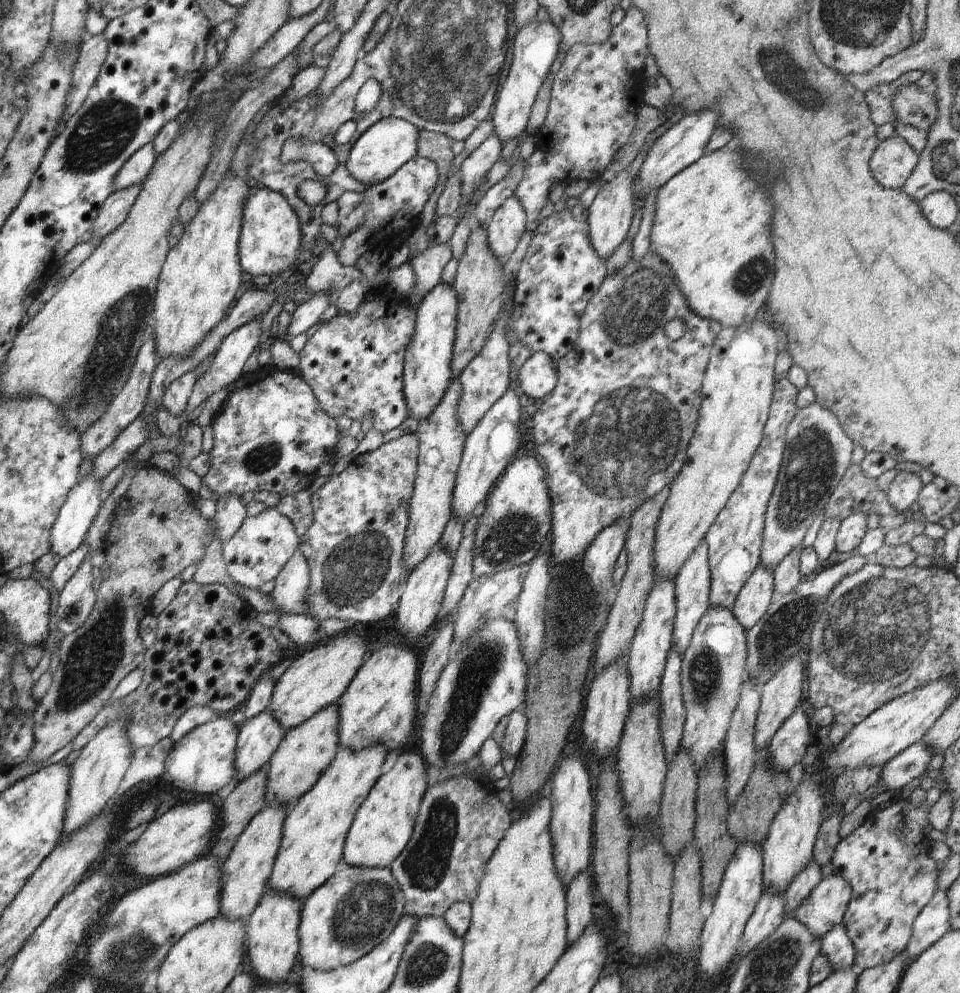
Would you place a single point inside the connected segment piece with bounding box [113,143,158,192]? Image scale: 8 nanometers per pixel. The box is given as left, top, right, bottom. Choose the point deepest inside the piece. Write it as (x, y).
(134, 171)

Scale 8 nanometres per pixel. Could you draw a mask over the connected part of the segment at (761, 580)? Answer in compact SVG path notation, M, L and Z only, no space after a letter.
M759 564L730 609L740 626L748 632L766 614L775 597L773 572Z

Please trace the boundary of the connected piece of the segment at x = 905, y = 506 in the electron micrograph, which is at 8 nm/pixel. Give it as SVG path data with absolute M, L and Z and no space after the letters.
M900 471L886 492L890 506L902 515L917 502L922 487L918 474Z

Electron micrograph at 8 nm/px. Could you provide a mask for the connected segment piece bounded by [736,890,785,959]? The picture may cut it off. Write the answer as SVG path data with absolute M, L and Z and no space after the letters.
M764 890L741 936L738 958L744 958L763 940L766 940L785 919L785 894Z

